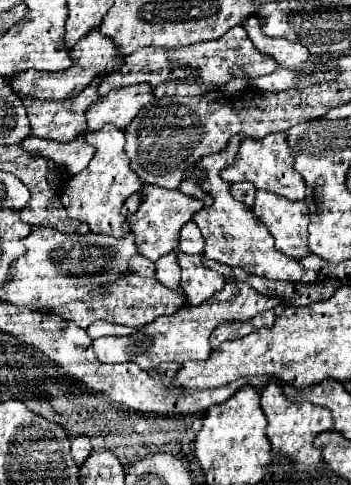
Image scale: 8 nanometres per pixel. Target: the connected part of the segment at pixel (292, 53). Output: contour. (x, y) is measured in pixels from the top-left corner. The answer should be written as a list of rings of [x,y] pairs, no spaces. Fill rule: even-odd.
[[[249,16],[243,22],[243,28],[247,30],[249,38],[253,40],[255,48],[265,54],[271,56],[281,68],[291,68],[291,70],[299,70],[301,66],[305,66],[305,62],[309,60],[309,50],[299,44],[299,42],[289,42],[283,38],[269,38],[265,34],[261,34],[259,24],[253,16]]]

